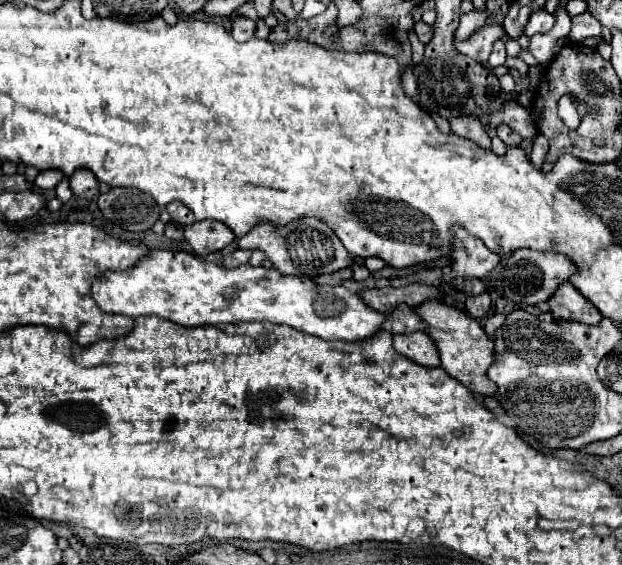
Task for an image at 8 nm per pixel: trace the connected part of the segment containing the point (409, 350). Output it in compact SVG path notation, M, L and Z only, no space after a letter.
M415 332L415 334L395 334L393 336L393 348L403 354L405 358L427 366L427 368L439 368L439 350L435 342L429 338L425 332Z

